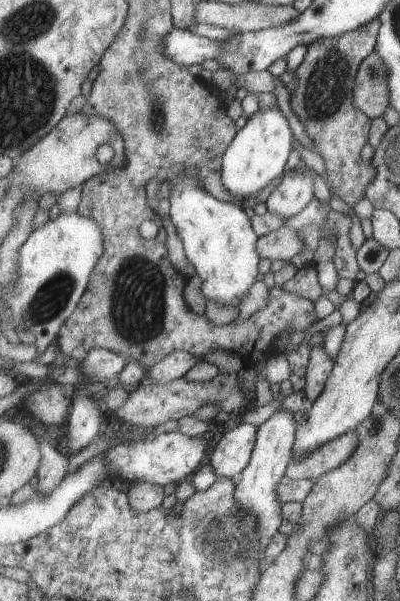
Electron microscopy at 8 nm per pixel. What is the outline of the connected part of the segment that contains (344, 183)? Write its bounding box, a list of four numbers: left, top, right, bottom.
[291,19,381,208]

